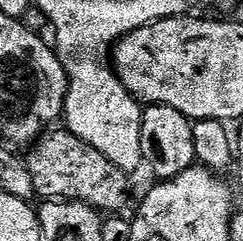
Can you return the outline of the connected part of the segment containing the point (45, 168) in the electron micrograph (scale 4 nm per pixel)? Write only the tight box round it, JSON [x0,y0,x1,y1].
[25,130,128,214]

